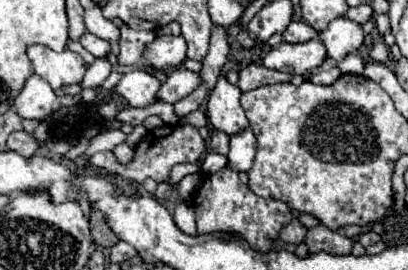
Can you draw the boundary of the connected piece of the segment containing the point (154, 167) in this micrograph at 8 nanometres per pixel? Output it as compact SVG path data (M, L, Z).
M162 125L162 127L154 129L154 133L148 131L146 137L134 147L134 157L130 163L122 165L114 157L112 151L92 155L90 163L100 171L106 171L110 175L120 175L120 177L132 179L136 183L144 183L144 179L148 179L148 177L152 177L156 183L164 183L164 181L168 181L174 165L198 163L204 153L206 153L206 143L194 125Z

